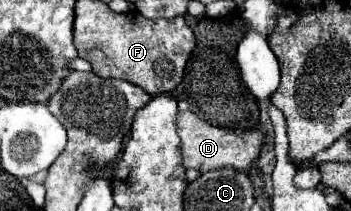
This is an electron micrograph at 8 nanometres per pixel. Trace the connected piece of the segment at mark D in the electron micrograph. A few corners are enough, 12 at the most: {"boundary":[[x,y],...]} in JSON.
{"boundary":[[176,117],[182,165],[200,173],[248,171],[260,129],[226,129]]}

